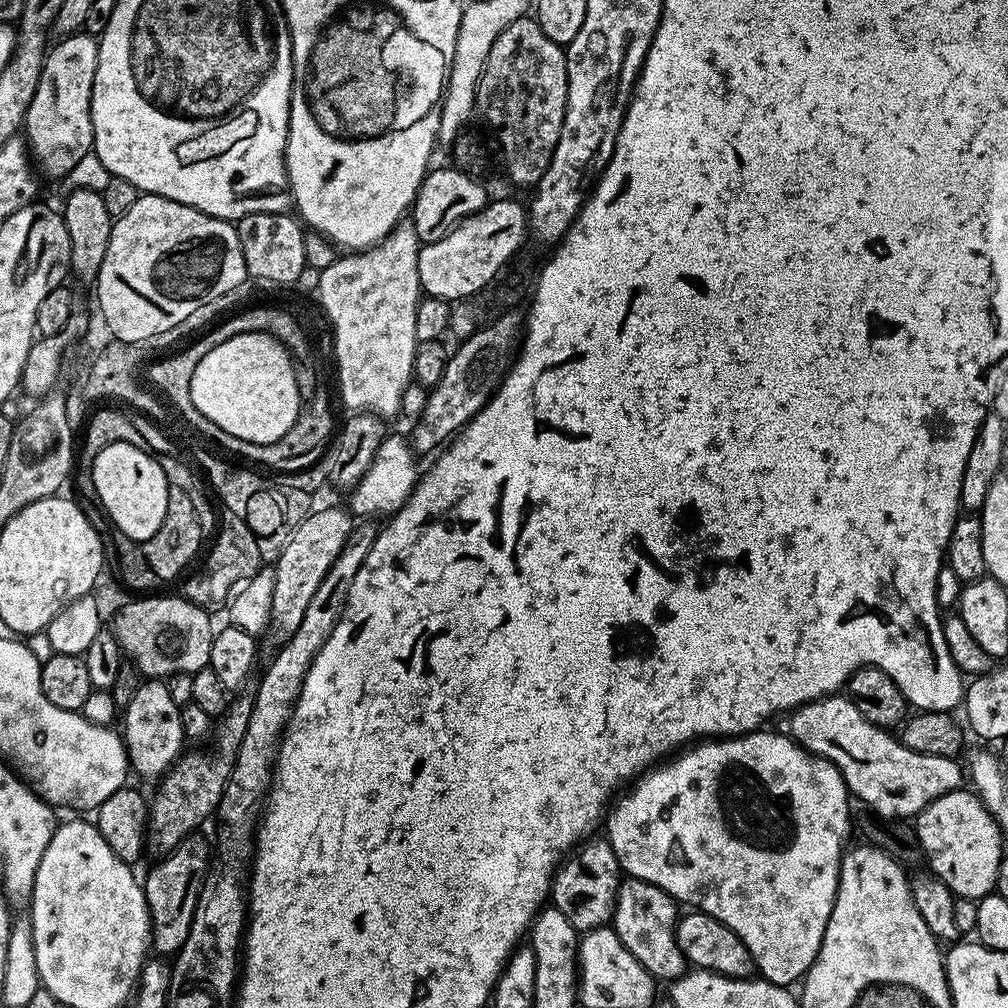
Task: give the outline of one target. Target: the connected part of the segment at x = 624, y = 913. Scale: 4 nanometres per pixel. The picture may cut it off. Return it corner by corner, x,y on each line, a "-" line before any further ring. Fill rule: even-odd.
621,879
610,926
616,931
626,950
630,950
630,954
634,954
638,962
642,962
644,969
660,982
675,982
686,971
686,961
682,950
678,950
676,941
676,908
678,909
677,901
658,886
645,880

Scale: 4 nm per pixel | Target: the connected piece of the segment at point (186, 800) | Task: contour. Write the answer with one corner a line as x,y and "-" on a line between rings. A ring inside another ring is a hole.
244,690
239,693
240,696
229,703
226,711
219,717
218,723
214,728
214,745
217,752
204,752
208,750
188,750
177,759
176,763
164,773
160,784
156,788
156,797
151,797
148,805
148,834
146,837
146,848
149,853
157,852
157,857
163,858
176,851
183,840
197,831
196,827
203,822
207,816
211,817
218,805
222,794
226,790
226,782
232,773
232,767
238,754
238,746
242,746
242,737
246,734
246,726
250,723
250,714
254,706
255,691

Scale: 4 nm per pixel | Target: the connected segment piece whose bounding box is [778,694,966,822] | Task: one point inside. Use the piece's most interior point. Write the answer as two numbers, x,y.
897,782

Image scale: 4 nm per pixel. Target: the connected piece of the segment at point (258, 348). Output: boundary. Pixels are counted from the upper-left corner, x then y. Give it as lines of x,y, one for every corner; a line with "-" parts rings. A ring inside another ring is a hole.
251,332
238,334
222,346
214,346
198,362
198,370
190,378
190,398
200,413
214,426
226,430
234,438
242,438
248,445
273,444
294,426
300,413
300,384
296,381
296,364
287,347
281,344
275,336
267,332

